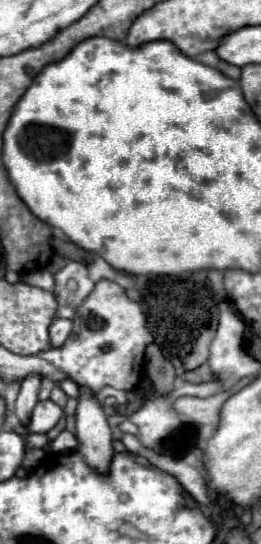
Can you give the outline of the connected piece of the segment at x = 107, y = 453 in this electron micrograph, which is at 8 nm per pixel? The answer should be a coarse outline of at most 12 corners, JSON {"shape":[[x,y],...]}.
{"shape":[[80,385],[76,437],[86,463],[104,473],[112,433],[96,393]]}

